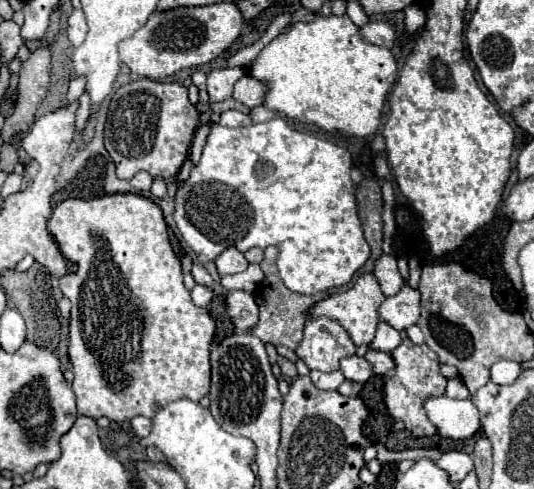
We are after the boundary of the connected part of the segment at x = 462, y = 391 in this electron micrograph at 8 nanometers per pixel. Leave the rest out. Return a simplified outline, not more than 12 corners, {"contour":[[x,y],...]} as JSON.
{"contour":[[448,380],[446,396],[470,398],[468,388],[462,380]]}

